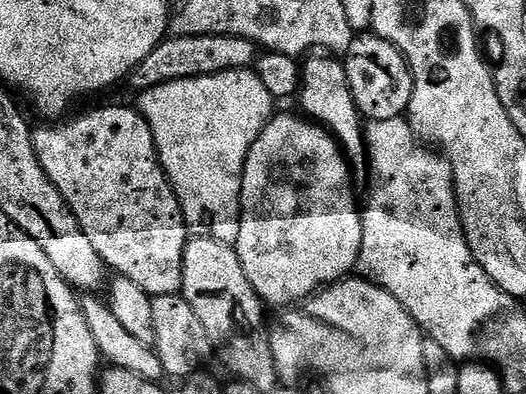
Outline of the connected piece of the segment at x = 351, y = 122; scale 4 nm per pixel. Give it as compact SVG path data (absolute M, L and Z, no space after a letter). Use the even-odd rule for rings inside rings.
M325 53L306 58L301 73L300 99L302 107L300 110L332 132L337 142L341 144L341 149L345 152L350 164L354 168L364 168L367 163L367 150L363 116L355 105L355 97L347 81L344 62L340 58L330 57Z

